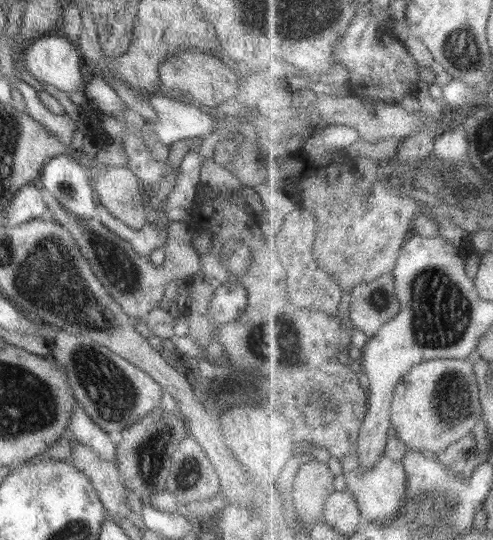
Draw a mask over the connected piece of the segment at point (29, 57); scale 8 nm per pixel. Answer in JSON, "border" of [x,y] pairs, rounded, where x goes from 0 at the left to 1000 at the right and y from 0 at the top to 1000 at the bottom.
{"border":[[[110,59],[93,63],[89,69],[67,76],[59,87],[53,87],[41,104],[41,115],[49,128],[59,131],[77,150],[95,154],[128,172],[152,172],[152,169],[170,169],[174,157],[164,144],[164,115],[168,107],[162,89],[154,78],[134,69],[120,69]]]}

